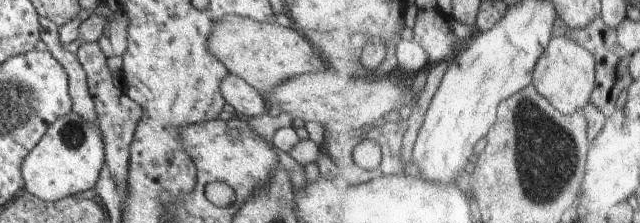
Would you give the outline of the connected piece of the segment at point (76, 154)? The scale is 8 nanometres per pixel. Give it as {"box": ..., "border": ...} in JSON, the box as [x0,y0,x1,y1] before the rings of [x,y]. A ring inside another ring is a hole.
{"box":[21,113,105,202],"border":[[[77,113],[62,116],[24,158],[21,165],[24,191],[41,200],[55,202],[91,190],[105,165],[104,154],[104,138],[97,125],[83,120]]]}

